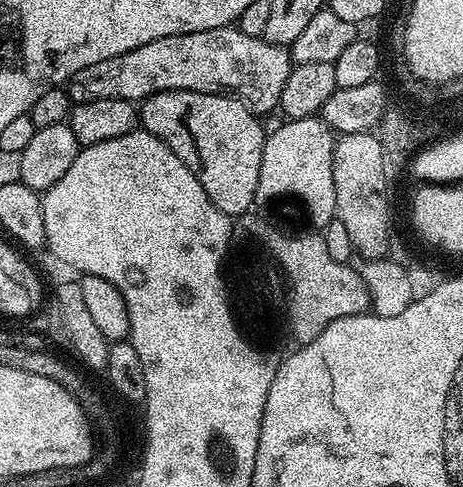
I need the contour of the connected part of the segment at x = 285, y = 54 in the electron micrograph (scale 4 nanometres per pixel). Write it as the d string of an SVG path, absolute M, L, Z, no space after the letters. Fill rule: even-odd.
M239 27L215 28L191 32L181 36L158 38L154 42L146 42L146 46L138 46L134 50L126 50L126 54L118 54L114 58L106 58L106 62L98 62L94 66L86 66L78 74L67 81L66 91L73 105L98 98L119 98L143 102L146 97L166 90L194 90L219 96L235 96L251 112L265 114L275 109L282 98L282 86L286 86L286 78L290 78L293 70L289 49L282 44L271 44L259 36L242 34Z

